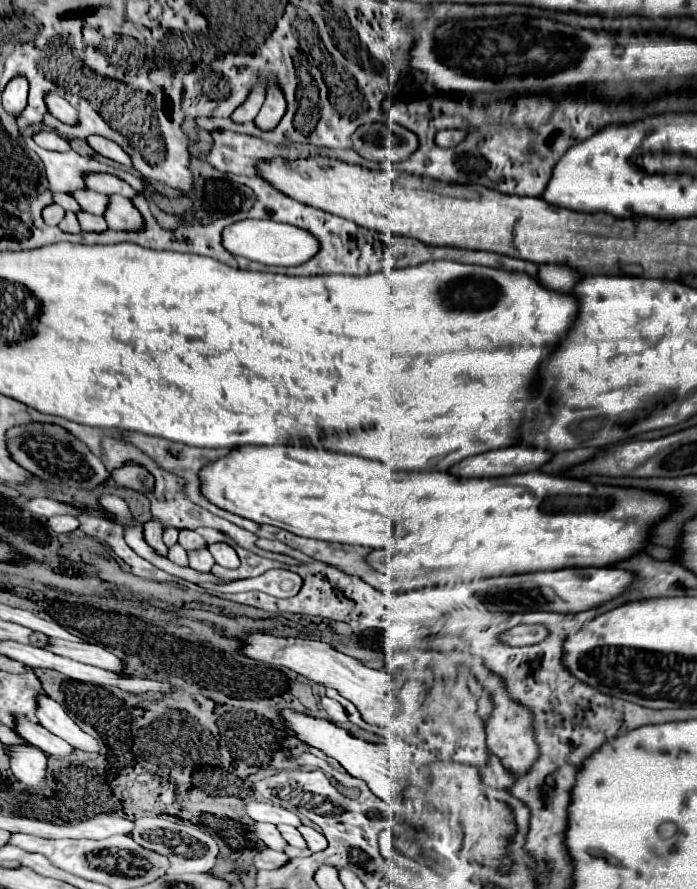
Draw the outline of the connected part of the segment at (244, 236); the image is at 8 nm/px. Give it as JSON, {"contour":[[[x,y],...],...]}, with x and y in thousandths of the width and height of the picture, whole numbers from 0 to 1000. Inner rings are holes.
{"contour":[[[364,246],[341,249],[321,258],[319,276],[333,287],[344,287],[359,294],[370,294],[390,300],[433,298],[456,285],[456,269],[451,269],[451,264],[445,264],[442,260],[433,260],[430,255],[407,253],[399,249],[364,249]]]}

